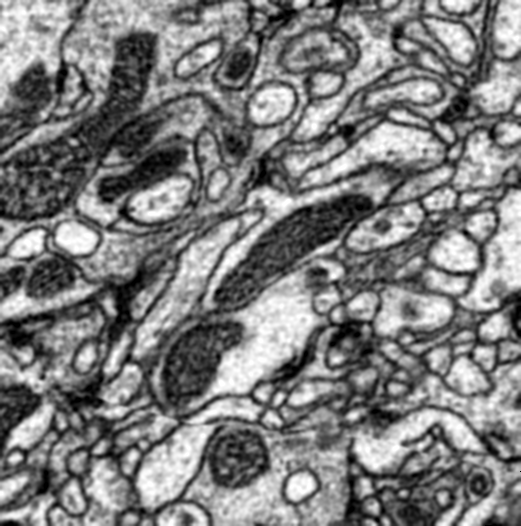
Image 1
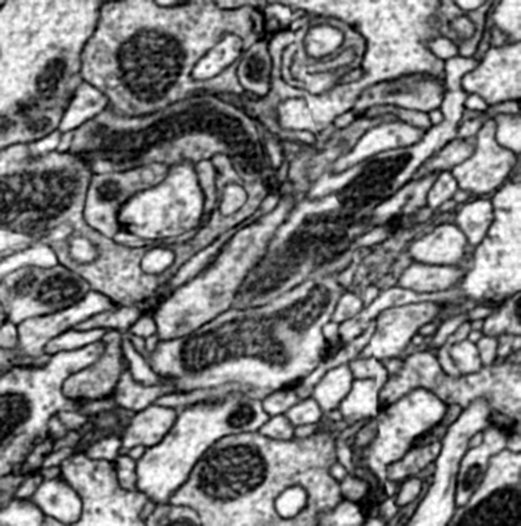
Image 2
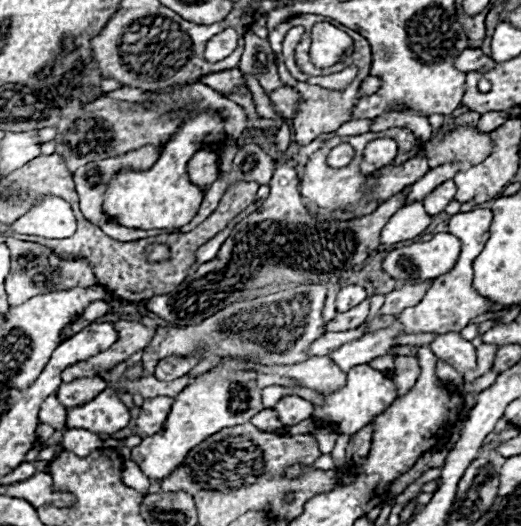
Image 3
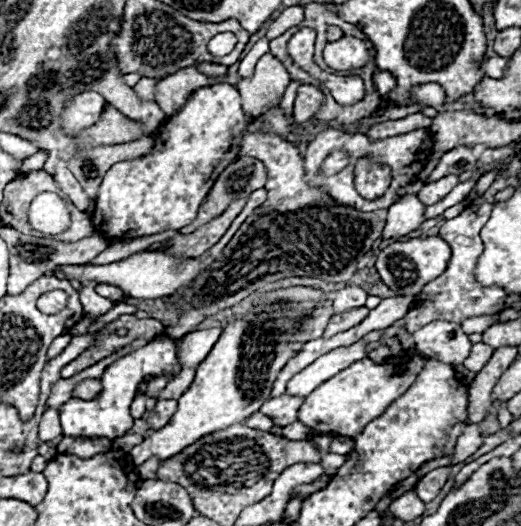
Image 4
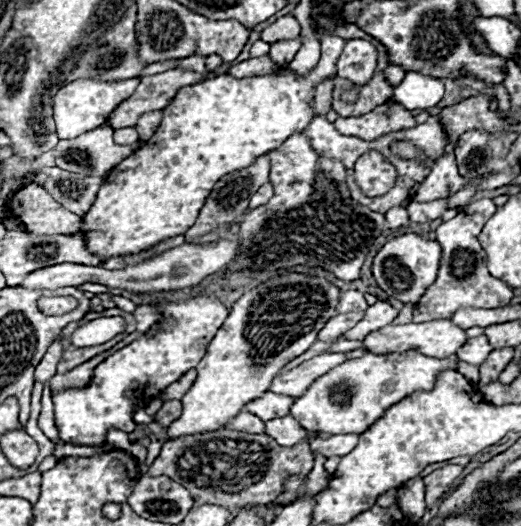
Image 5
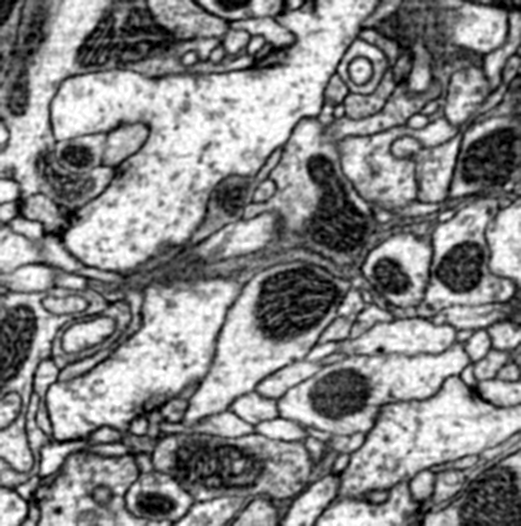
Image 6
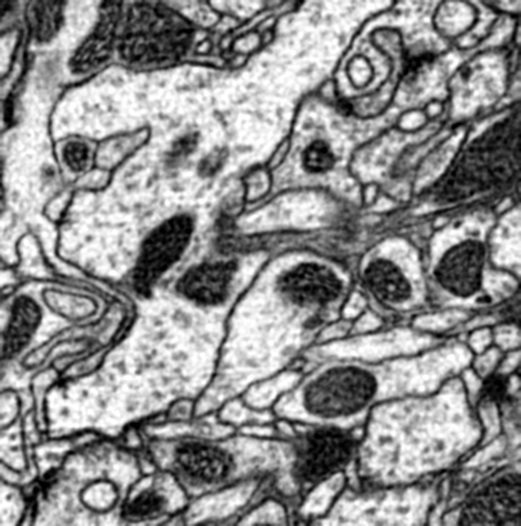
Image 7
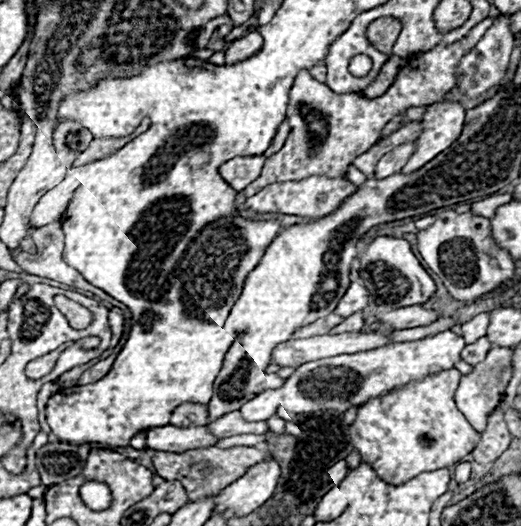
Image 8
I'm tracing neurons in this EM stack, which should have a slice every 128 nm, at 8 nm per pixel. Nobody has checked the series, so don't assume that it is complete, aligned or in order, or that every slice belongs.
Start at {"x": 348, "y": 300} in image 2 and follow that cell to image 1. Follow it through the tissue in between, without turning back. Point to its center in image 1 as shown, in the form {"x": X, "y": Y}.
{"x": 327, "y": 299}

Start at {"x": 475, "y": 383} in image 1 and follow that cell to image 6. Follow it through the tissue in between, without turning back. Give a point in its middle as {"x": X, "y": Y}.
{"x": 404, "y": 336}

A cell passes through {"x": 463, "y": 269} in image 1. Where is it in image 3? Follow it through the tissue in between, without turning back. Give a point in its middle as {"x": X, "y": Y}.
{"x": 424, "y": 261}

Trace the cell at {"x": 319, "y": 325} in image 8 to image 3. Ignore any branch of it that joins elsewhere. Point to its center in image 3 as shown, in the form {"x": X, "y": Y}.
{"x": 356, "y": 317}

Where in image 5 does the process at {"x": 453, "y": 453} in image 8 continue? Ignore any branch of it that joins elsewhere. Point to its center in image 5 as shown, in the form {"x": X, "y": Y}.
{"x": 451, "y": 421}

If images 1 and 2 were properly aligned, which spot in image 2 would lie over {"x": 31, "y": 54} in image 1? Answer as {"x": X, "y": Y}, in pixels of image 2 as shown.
{"x": 40, "y": 64}

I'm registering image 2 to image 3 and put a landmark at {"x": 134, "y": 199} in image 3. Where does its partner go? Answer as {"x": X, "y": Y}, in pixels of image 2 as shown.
{"x": 136, "y": 208}

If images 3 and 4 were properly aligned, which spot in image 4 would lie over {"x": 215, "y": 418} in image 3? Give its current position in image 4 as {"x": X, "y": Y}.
{"x": 215, "y": 418}

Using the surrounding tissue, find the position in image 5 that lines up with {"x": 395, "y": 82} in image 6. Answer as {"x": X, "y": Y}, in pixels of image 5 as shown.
{"x": 395, "y": 82}

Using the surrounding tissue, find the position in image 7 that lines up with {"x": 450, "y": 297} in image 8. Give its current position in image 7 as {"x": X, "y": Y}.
{"x": 456, "y": 303}

